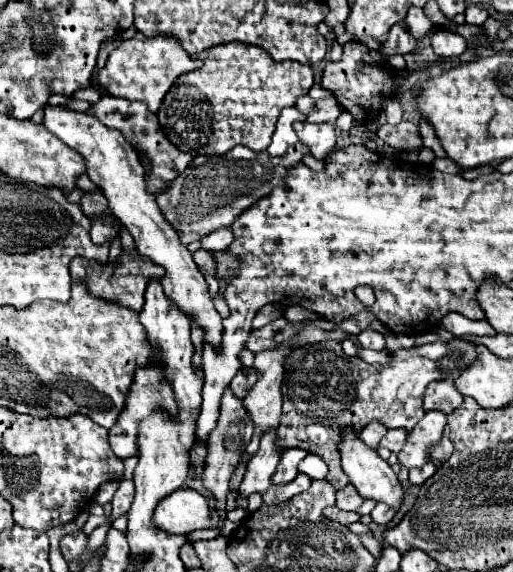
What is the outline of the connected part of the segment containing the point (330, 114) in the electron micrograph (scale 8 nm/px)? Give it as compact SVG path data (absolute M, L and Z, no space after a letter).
M334 96L330 98L324 98L324 100L318 100L312 114L308 116L308 122L310 124L320 124L320 122L334 122L338 116L340 116L342 108L338 104L338 100Z

